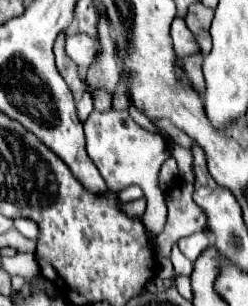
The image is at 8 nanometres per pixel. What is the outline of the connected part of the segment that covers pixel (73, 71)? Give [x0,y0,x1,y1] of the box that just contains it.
[55,33,83,97]

